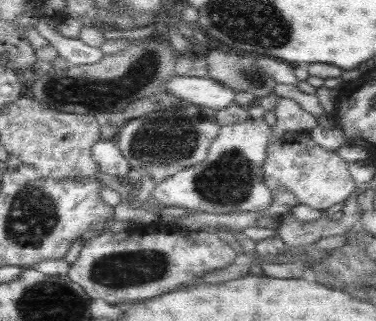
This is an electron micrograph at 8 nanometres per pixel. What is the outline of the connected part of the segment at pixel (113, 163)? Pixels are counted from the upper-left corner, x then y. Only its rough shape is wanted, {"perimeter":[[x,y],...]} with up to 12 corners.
{"perimeter":[[113,138],[90,147],[93,161],[105,175],[126,177],[130,165]]}

